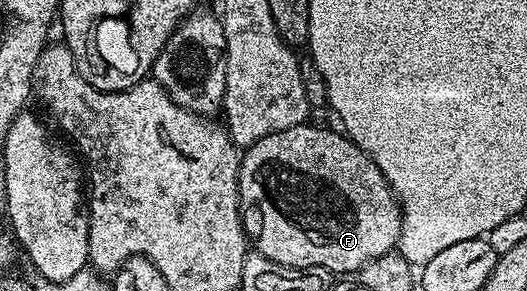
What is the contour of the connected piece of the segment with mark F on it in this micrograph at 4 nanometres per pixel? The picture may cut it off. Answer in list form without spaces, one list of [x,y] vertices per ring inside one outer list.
[[[309,122],[260,137],[241,152],[238,208],[246,238],[257,254],[285,267],[326,271],[361,271],[368,261],[391,254],[402,232],[402,206],[380,169],[341,130],[310,127]]]

